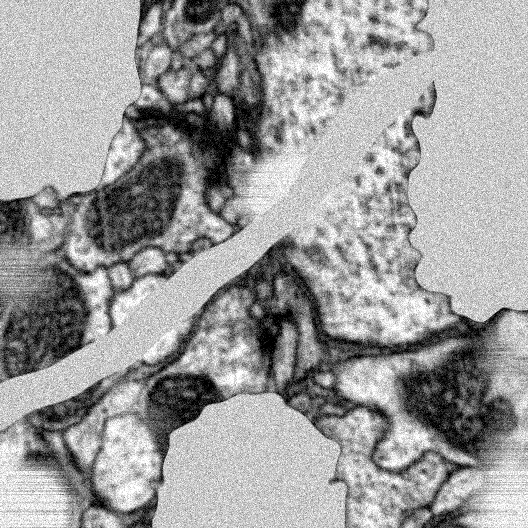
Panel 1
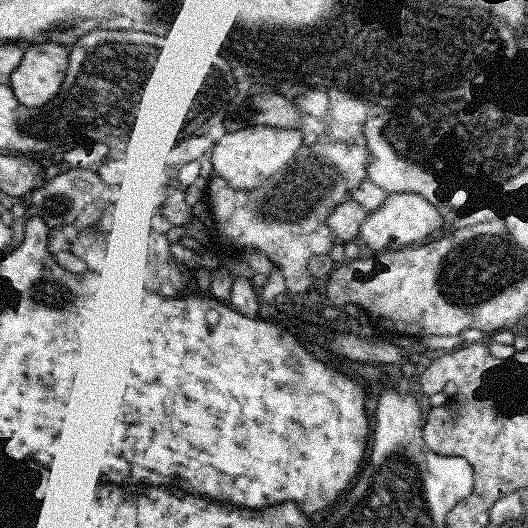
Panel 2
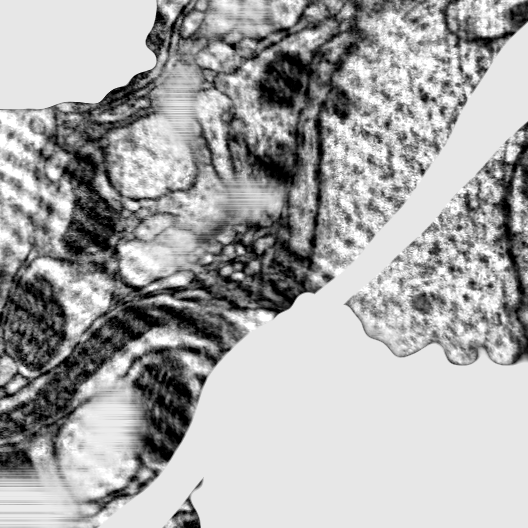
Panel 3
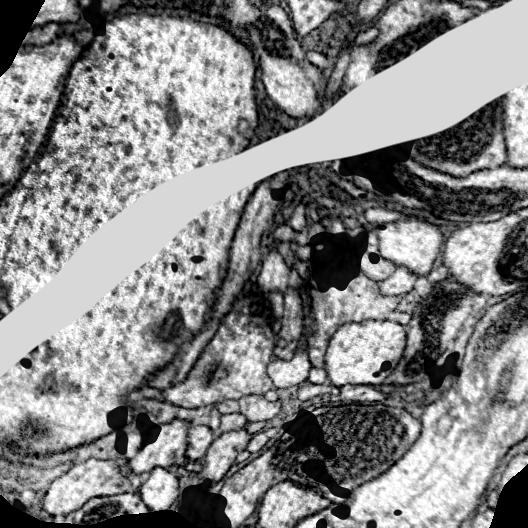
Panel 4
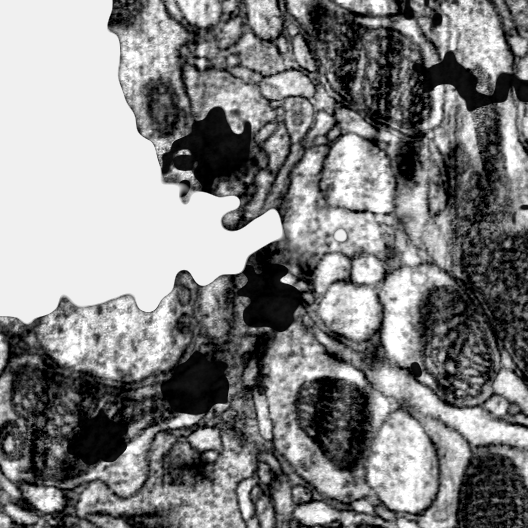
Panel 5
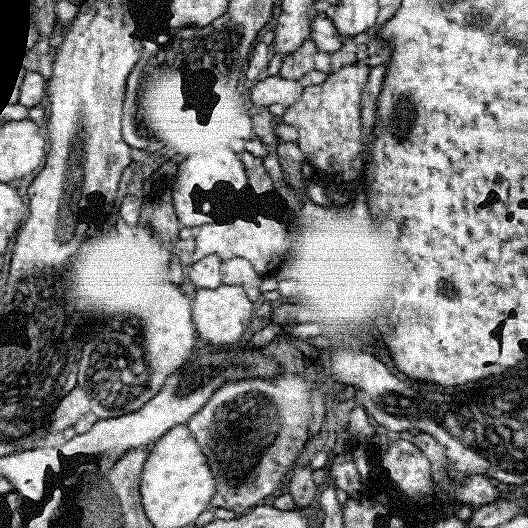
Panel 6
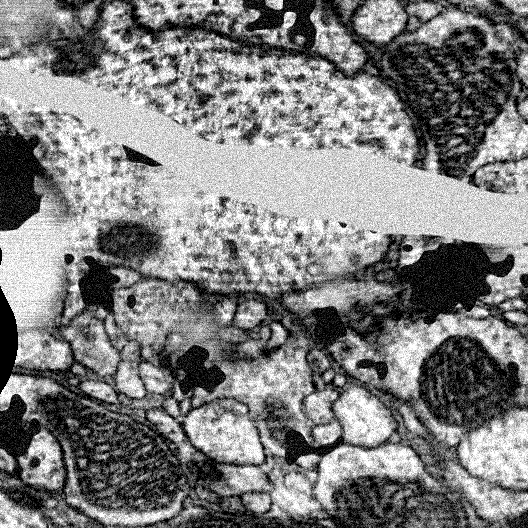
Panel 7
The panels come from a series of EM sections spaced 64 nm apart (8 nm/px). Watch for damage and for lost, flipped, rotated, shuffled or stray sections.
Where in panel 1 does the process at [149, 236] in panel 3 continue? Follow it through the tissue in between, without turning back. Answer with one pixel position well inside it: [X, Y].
[121, 278]

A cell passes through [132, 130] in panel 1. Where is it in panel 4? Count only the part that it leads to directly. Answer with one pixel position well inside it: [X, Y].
[364, 353]

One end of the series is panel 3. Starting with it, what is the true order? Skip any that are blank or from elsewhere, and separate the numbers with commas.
3, 4, 6, 5, 7, 2, 1

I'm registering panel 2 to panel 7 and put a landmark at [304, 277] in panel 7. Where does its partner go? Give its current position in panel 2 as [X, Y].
[289, 351]

